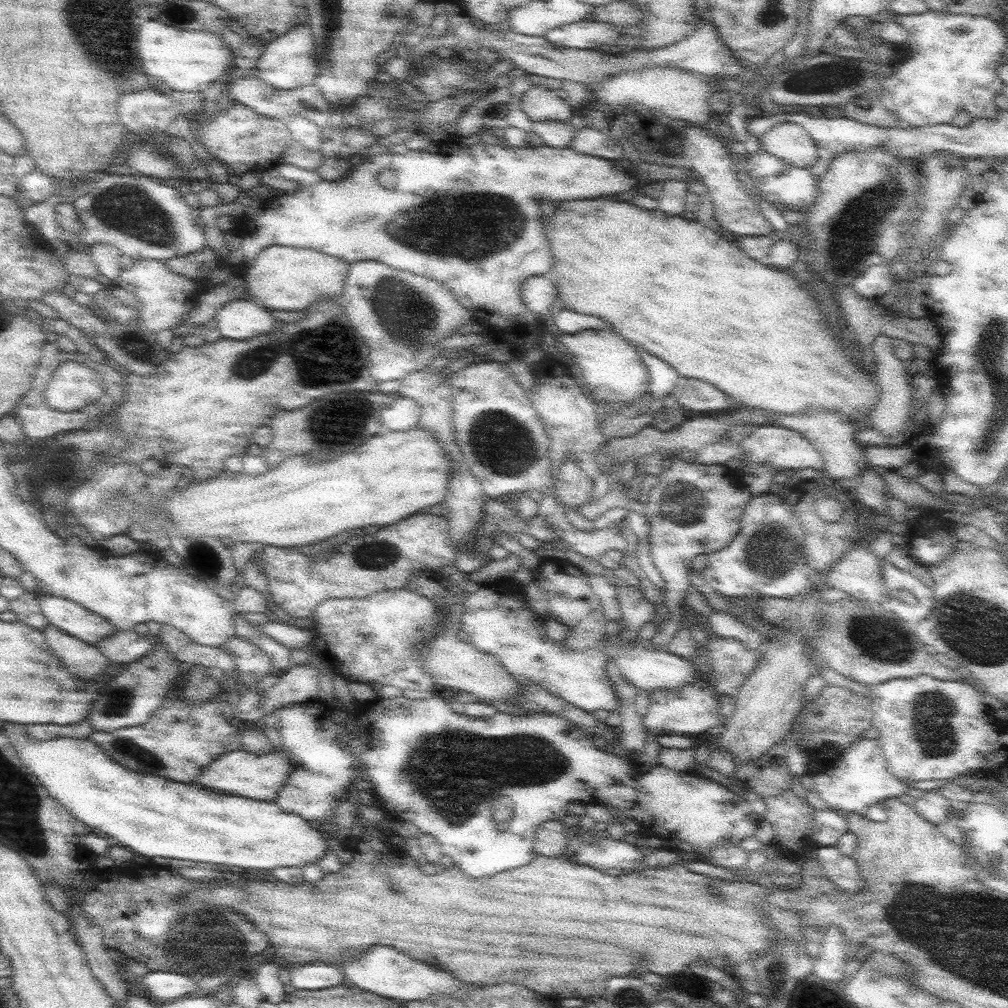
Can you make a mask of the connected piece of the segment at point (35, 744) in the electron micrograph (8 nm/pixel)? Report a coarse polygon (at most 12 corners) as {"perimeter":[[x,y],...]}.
{"perimeter":[[2,729],[48,792],[146,858],[304,868],[328,834],[274,801]]}

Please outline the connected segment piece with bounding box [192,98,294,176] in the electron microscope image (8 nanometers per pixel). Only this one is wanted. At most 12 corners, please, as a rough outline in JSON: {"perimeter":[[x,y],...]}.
{"perimeter":[[236,102],[192,130],[239,176],[280,164],[294,143],[280,119]]}

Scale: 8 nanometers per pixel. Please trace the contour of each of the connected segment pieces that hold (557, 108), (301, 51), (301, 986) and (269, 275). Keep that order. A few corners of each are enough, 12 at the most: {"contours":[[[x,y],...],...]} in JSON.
{"contours":[[[534,86],[520,104],[532,122],[569,122],[575,108]],[[309,25],[272,40],[254,75],[279,91],[318,77]],[[335,963],[294,966],[298,990],[320,990],[345,983]],[[272,245],[241,274],[252,300],[302,311],[341,295],[350,264]]]}

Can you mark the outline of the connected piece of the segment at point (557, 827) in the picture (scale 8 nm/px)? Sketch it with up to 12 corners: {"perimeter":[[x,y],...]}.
{"perimeter":[[541,824],[535,852],[560,858],[567,847],[565,825]]}

